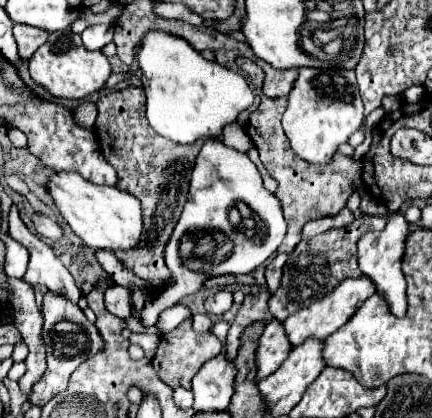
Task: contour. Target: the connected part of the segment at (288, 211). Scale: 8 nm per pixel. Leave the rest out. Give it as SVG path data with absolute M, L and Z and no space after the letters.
M264 94L260 98L262 98L260 106L250 114L248 134L258 148L260 160L266 166L268 174L278 182L274 196L280 200L284 218L288 222L288 232L286 232L284 244L278 248L278 254L280 252L290 254L296 248L296 244L300 242L300 232L306 222L318 220L324 216L336 216L346 206L346 202L352 194L352 180L356 176L360 176L362 170L360 170L358 162L354 162L350 156L344 156L340 152L336 152L332 156L332 160L324 166L310 164L310 162L302 160L300 156L296 156L292 152L290 142L288 142L288 138L282 130L282 124L280 124L282 114L286 110L286 98L270 100Z

